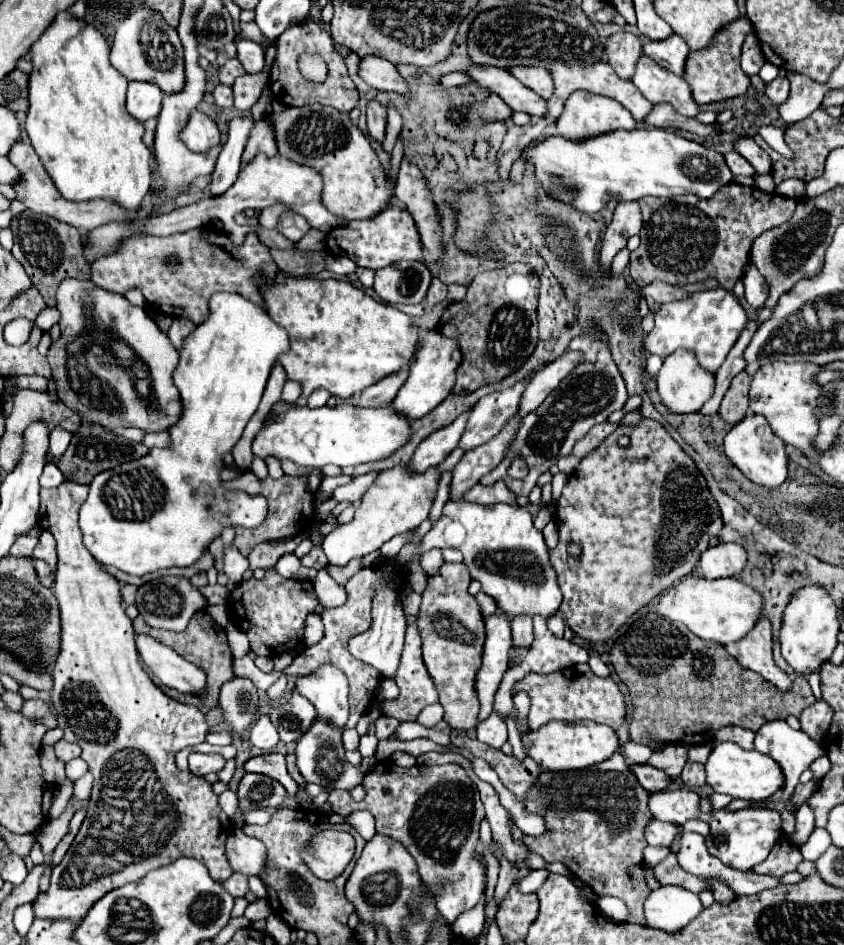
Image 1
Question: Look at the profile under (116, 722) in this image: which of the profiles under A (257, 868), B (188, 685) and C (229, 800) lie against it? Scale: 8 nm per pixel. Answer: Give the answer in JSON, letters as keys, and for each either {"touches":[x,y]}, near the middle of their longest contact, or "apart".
{"A":{"touches":[226,853]},"B":{"touches":[140,658]},"C":{"touches":[221,807]}}

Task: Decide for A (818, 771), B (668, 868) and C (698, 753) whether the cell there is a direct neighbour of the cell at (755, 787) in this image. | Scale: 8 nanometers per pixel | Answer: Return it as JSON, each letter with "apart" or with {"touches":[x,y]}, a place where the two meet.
{"A":"apart","B":"apart","C":{"touches":[709,755]}}

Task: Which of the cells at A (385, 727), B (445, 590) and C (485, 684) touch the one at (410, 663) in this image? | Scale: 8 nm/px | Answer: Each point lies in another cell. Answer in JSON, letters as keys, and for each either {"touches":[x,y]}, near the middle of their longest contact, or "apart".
{"A":{"touches":[392,717]},"B":{"touches":[424,663]},"C":"apart"}

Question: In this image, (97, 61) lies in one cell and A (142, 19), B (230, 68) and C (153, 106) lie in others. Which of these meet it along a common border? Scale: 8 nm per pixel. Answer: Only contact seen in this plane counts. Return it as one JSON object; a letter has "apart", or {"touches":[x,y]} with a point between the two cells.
{"A":{"touches":[113,66]},"B":"apart","C":{"touches":[127,108]}}

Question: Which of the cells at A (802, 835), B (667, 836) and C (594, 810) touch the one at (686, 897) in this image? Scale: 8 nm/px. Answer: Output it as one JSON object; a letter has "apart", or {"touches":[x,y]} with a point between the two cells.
{"A":"apart","B":"apart","C":{"touches":[643,908]}}

